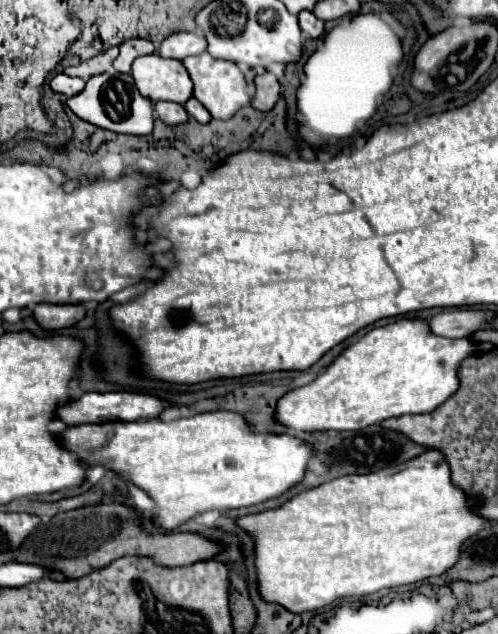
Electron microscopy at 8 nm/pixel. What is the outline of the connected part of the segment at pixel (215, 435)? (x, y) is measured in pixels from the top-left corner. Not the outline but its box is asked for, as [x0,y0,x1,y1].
[59,412,313,530]

